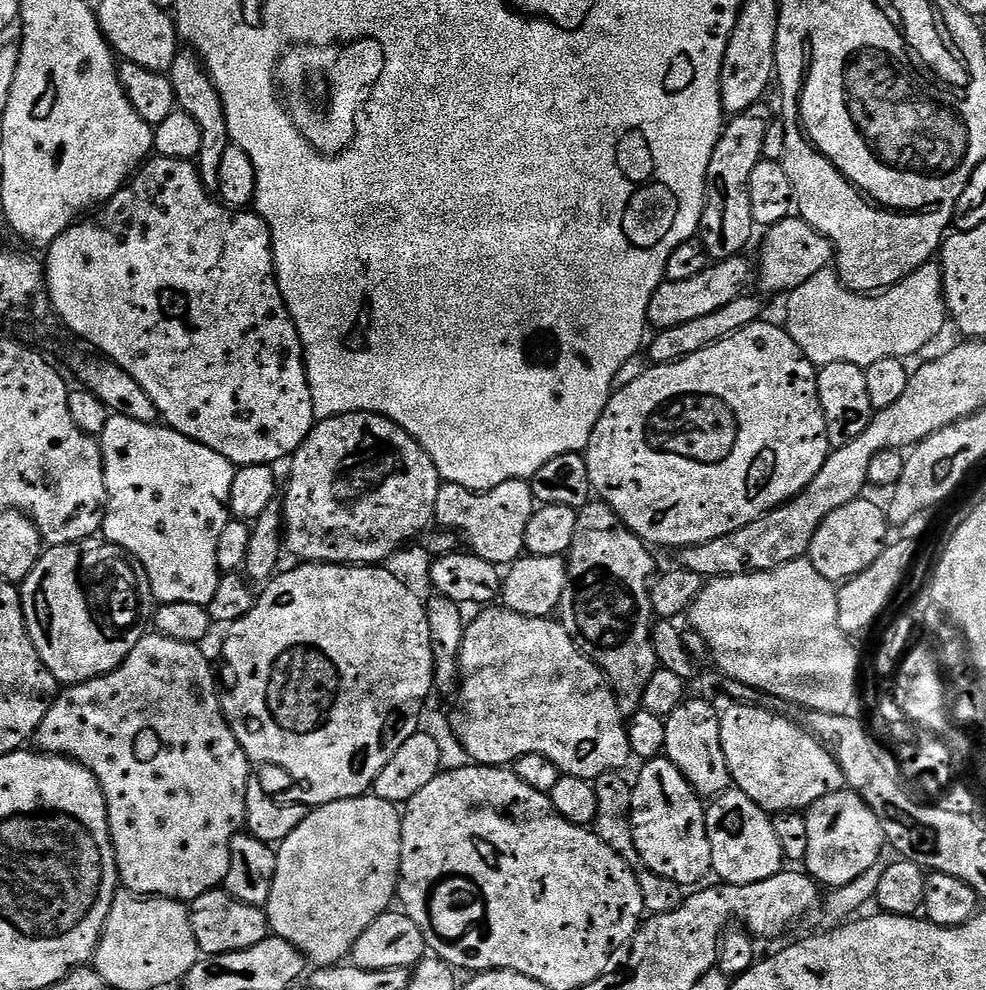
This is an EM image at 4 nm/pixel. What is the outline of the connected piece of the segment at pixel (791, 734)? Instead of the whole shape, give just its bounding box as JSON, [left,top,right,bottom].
[720,702,846,814]

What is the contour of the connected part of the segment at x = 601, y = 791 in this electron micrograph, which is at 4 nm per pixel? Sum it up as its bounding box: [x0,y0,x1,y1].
[594,771,686,916]

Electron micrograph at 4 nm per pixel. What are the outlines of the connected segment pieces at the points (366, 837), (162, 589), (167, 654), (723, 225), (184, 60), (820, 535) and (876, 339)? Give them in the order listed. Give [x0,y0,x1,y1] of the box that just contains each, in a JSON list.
[[266,794,402,966],[98,414,236,606],[34,634,250,902],[698,102,774,262],[170,50,230,190],[806,498,890,582],[787,262,946,368]]

